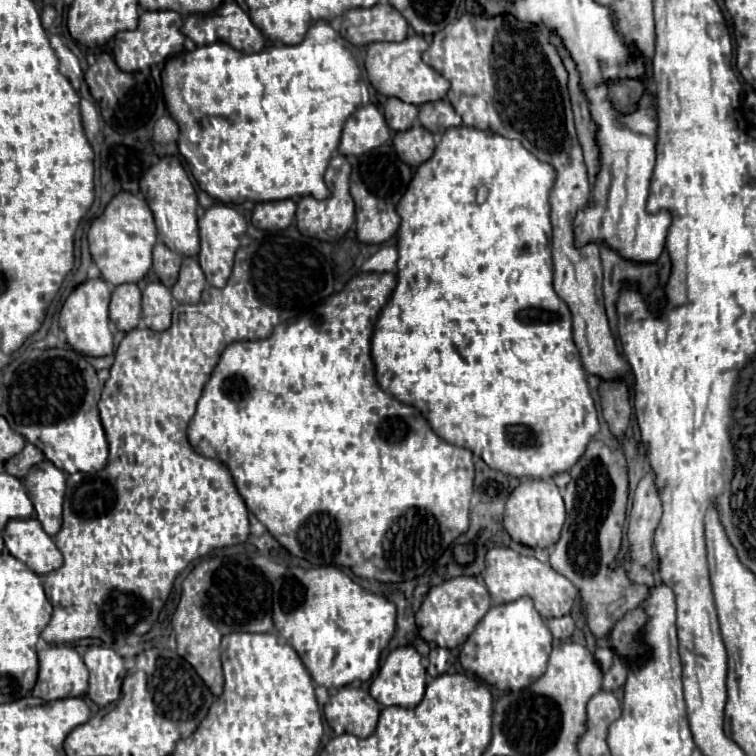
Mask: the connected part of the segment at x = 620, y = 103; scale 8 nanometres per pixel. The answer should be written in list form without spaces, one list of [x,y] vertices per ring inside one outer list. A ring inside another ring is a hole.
[[[620,81],[618,85],[612,85],[610,97],[612,97],[616,109],[620,109],[622,113],[630,113],[632,109],[636,109],[636,103],[638,103],[646,83],[648,81]]]

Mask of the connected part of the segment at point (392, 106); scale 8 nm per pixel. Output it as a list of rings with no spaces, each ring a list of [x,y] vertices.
[[[390,97],[384,105],[384,117],[390,129],[394,131],[404,131],[410,129],[418,117],[418,107],[408,105],[396,97]]]

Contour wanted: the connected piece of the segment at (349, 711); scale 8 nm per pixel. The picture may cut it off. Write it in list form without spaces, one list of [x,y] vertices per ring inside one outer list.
[[[340,687],[324,705],[324,717],[336,735],[352,733],[368,737],[376,729],[380,703],[360,687]]]

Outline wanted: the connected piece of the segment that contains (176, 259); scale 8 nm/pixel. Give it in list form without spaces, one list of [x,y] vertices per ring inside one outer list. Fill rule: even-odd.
[[[162,241],[156,243],[154,247],[154,273],[158,275],[158,279],[172,287],[176,283],[178,271],[180,271],[180,263],[182,263],[182,255],[170,251]]]

